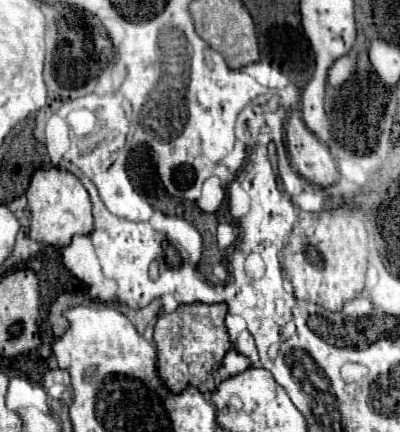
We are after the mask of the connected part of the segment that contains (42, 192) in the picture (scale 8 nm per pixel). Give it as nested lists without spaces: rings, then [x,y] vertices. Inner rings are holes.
[[[39,169],[33,173],[27,189],[27,205],[31,211],[31,239],[45,245],[69,245],[73,235],[89,235],[93,231],[91,199],[81,181],[61,169]]]

